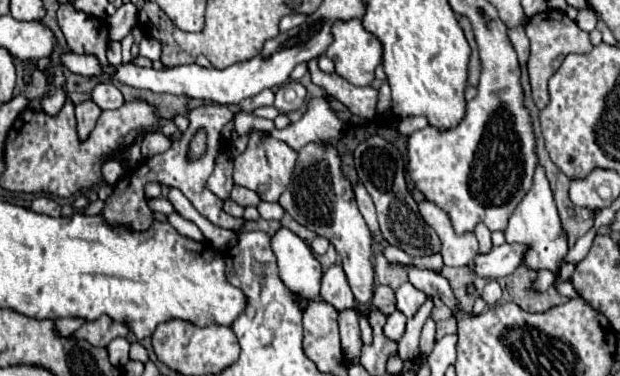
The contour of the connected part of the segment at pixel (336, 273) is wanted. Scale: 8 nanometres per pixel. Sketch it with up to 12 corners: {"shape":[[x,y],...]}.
{"shape":[[339,264],[323,274],[321,298],[337,310],[369,318],[373,306],[355,302]]}

